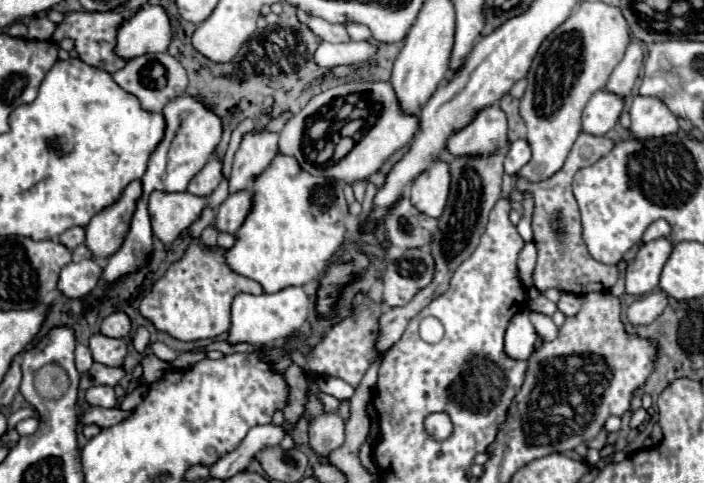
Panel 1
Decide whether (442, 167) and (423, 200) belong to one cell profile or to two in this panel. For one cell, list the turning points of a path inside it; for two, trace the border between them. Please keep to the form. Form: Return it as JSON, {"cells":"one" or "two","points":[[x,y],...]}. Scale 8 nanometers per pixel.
{"cells":"one","points":[[436,185]]}

